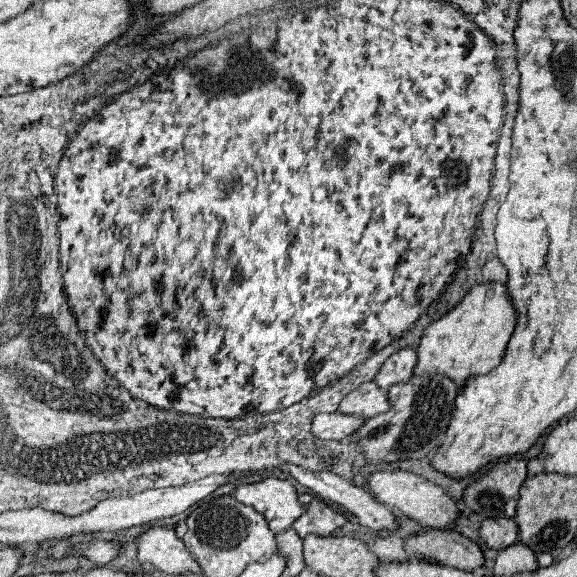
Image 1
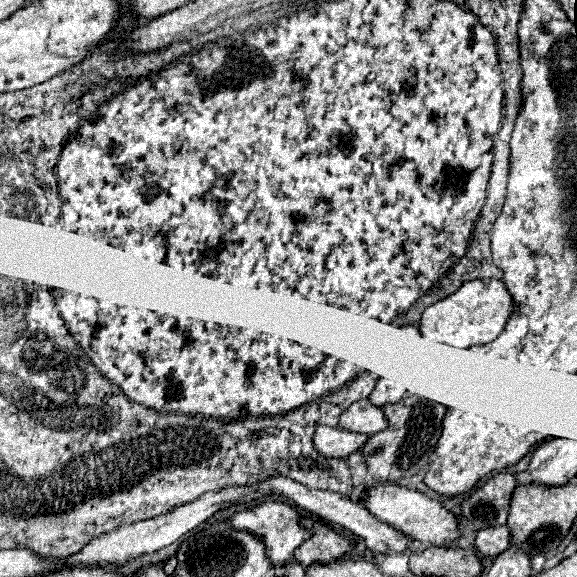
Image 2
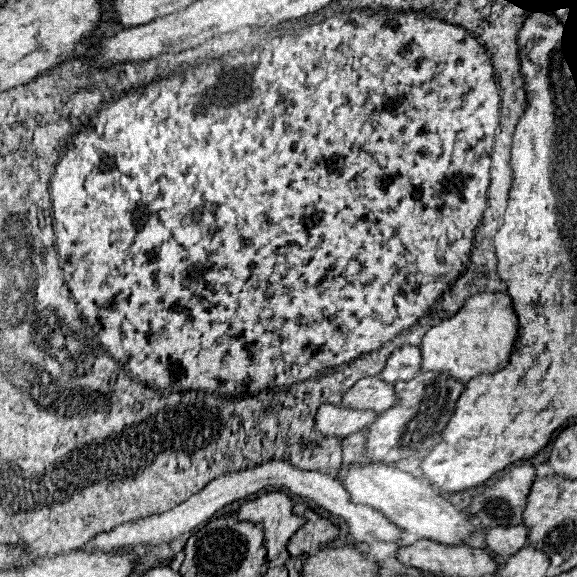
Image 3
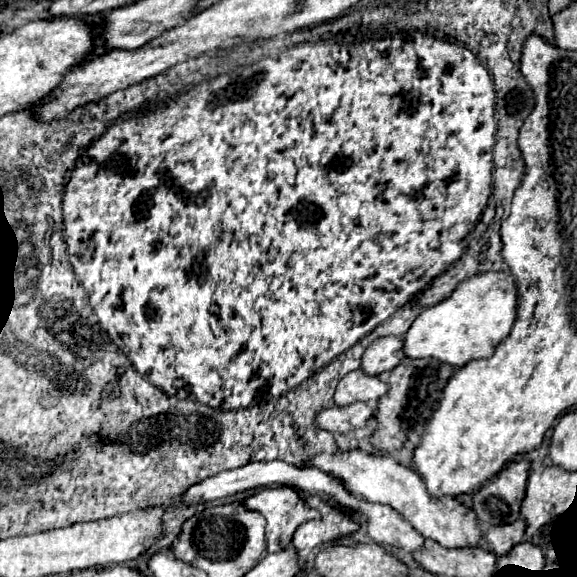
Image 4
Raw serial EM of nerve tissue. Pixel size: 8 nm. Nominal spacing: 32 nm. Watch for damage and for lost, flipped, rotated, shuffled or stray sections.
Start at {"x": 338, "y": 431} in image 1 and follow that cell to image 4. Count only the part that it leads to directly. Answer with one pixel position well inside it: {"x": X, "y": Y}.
{"x": 336, "y": 420}

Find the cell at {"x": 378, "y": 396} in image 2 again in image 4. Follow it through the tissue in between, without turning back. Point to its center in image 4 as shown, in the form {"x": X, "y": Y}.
{"x": 384, "y": 355}

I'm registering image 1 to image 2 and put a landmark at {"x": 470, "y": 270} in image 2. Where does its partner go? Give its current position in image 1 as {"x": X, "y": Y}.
{"x": 474, "y": 272}

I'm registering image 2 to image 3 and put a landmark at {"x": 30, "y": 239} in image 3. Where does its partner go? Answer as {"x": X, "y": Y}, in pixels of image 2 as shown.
{"x": 36, "y": 214}

